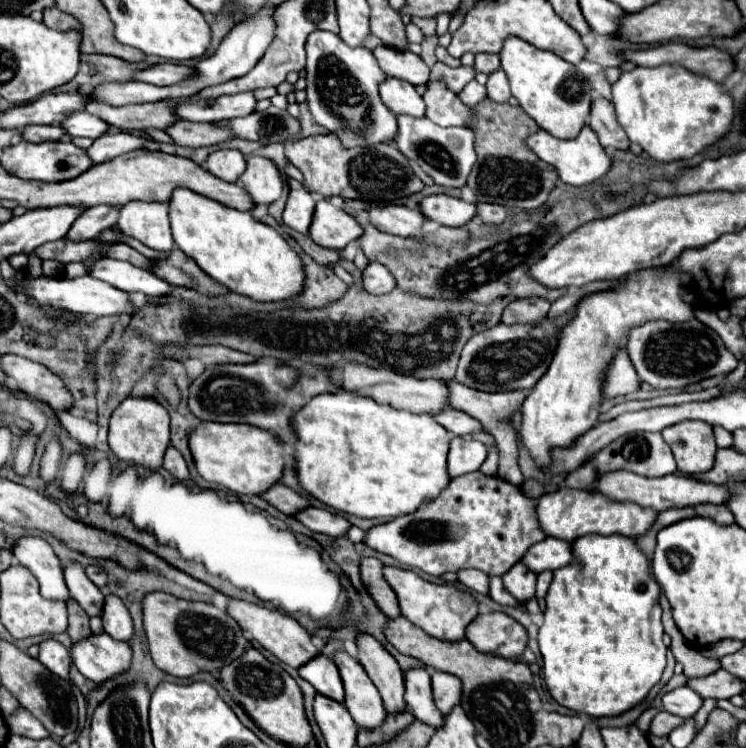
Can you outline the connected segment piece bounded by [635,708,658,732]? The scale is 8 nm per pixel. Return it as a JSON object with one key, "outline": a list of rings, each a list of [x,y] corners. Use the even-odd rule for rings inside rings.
{"outline":[[[649,708],[645,710],[640,717],[635,721],[635,725],[642,731],[647,732],[648,726],[651,723],[651,720],[654,716],[658,713],[658,709],[656,708]]]}

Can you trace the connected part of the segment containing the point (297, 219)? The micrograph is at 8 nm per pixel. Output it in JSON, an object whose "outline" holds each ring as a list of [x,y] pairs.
{"outline":[[[288,178],[288,186],[290,186],[290,194],[284,208],[284,224],[302,234],[308,234],[316,200],[298,180]]]}

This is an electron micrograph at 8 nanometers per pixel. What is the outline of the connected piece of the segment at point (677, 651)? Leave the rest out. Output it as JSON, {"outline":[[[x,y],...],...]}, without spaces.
{"outline":[[[661,590],[659,598],[660,606],[662,606],[662,624],[664,632],[670,634],[671,644],[670,650],[676,656],[676,660],[684,666],[684,676],[686,678],[702,678],[708,676],[712,672],[716,672],[720,668],[720,662],[708,656],[702,656],[698,650],[690,650],[690,646],[686,644],[686,638],[678,632],[672,616],[670,616],[670,604]]]}

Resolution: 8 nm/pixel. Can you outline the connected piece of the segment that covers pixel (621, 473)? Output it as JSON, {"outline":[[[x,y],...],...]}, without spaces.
{"outline":[[[618,470],[618,472],[610,472],[598,478],[594,490],[606,494],[612,500],[618,502],[636,502],[640,506],[652,506],[654,510],[662,512],[668,508],[684,508],[684,506],[698,506],[698,504],[726,504],[730,498],[730,488],[726,484],[710,484],[710,482],[702,482],[696,478],[690,478],[686,474],[670,474],[670,476],[662,476],[662,478],[644,478],[626,470]]]}

